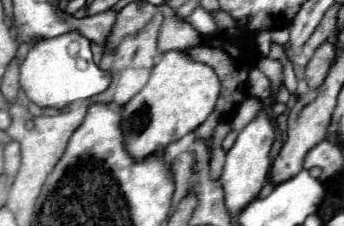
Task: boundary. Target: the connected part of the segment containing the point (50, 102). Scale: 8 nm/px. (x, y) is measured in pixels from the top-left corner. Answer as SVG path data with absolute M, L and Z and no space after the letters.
M77 32L41 40L29 50L21 64L21 88L25 90L27 98L41 108L65 108L71 102L87 100L103 92L109 86L109 82L109 72L103 72L93 62L89 40Z

